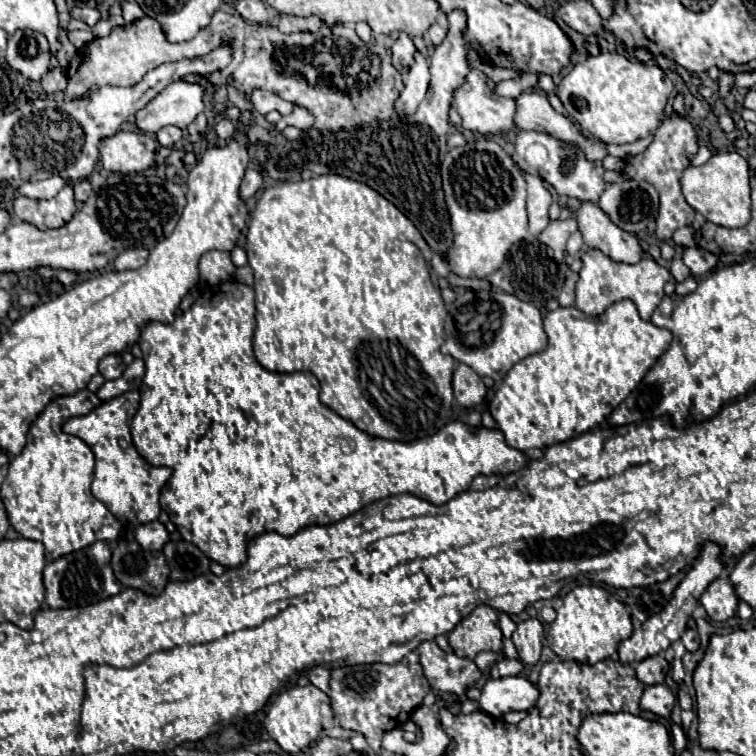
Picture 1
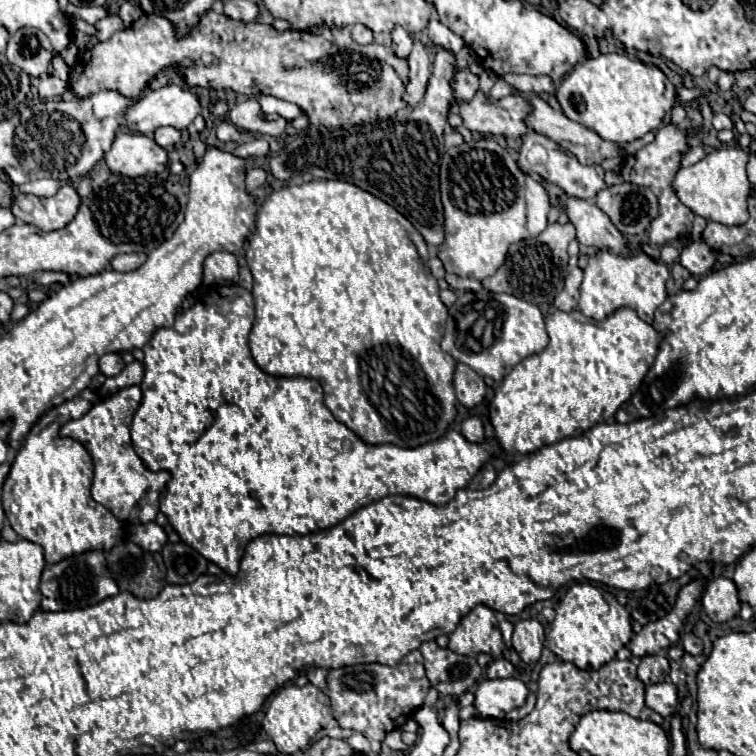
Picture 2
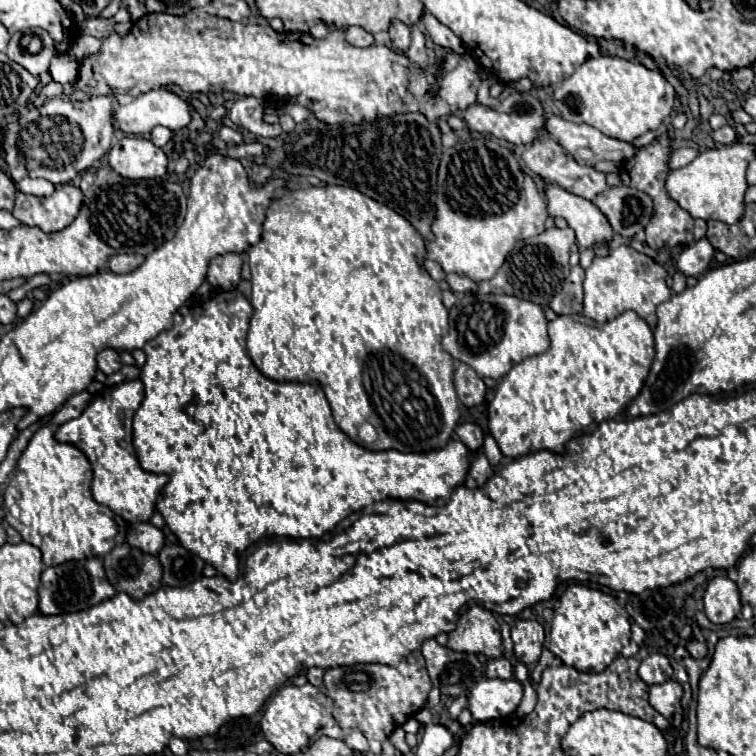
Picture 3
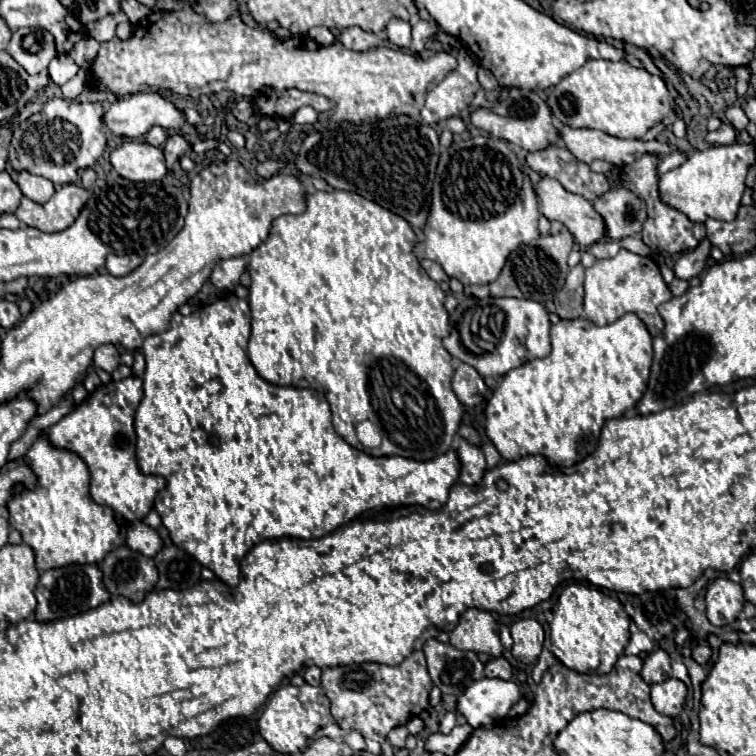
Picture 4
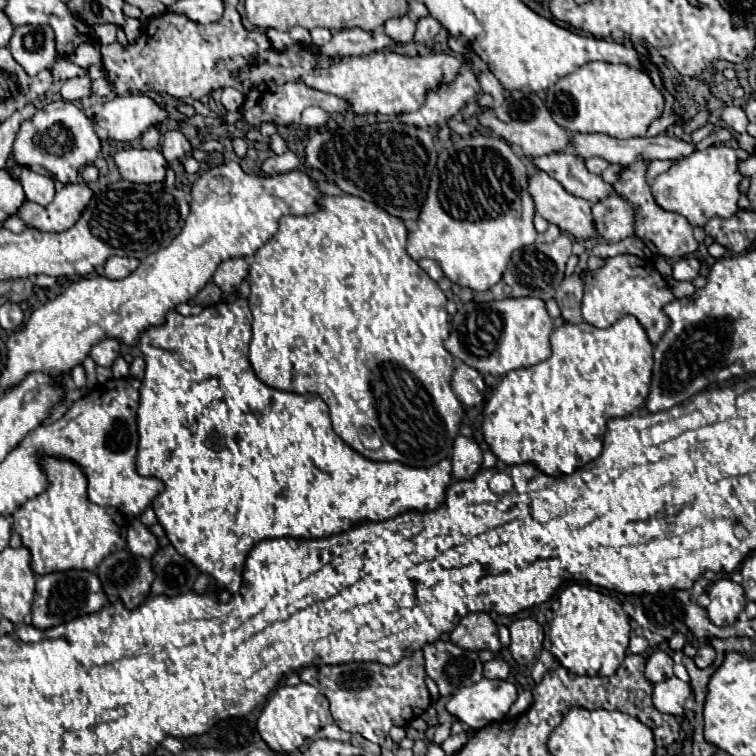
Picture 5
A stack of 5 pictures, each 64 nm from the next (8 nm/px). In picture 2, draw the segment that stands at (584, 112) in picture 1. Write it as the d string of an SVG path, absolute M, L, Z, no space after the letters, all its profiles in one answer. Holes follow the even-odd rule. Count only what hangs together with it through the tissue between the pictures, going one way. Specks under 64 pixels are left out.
M600 54L578 64L564 78L556 98L570 120L594 130L608 142L626 144L658 130L664 114L672 110L676 88L656 66L646 66L620 54Z

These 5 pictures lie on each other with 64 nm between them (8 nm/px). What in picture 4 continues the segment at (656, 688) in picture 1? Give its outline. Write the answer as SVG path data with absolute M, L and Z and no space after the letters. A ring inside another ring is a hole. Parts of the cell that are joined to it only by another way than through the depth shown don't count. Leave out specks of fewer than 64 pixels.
M668 678L660 684L652 684L652 704L664 716L678 716L682 712L682 704L686 698L684 682L676 678Z

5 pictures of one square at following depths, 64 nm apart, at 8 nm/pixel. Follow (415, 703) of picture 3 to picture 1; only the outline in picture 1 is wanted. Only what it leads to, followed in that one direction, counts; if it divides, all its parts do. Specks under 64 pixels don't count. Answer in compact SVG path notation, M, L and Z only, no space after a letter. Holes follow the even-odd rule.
M410 652L398 664L360 664L332 670L330 678L330 702L332 712L342 728L364 734L366 738L382 738L384 732L402 726L410 720L414 708L422 704L422 698L430 690L416 652Z

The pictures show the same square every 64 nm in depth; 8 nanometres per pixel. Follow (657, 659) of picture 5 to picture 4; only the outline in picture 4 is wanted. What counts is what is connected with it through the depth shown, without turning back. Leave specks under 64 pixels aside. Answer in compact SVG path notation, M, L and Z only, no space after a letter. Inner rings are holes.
M656 650L650 652L644 658L644 666L642 666L642 678L648 684L656 684L656 682L664 682L668 678L672 678L672 668L670 668L670 656L664 650Z

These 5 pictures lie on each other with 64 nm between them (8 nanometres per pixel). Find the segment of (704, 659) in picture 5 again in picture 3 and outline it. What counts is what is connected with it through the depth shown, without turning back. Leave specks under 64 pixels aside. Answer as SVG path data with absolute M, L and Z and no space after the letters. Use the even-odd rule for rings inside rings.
M688 640L686 642L686 650L690 652L692 658L704 658L706 656L706 644L704 642L698 642L698 640Z

